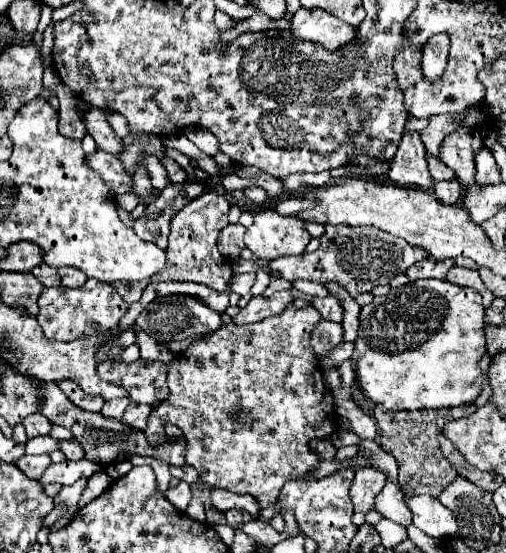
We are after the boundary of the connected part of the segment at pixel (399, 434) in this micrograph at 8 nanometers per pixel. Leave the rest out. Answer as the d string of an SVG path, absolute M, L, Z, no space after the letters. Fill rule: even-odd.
M382 405L374 407L374 419L382 437L382 447L392 453L398 461L398 483L406 497L412 495L432 495L438 497L456 477L456 469L444 459L438 445L438 435L444 431L446 421L456 421L468 417L476 411L476 405L462 405L450 409L434 411L388 411Z

